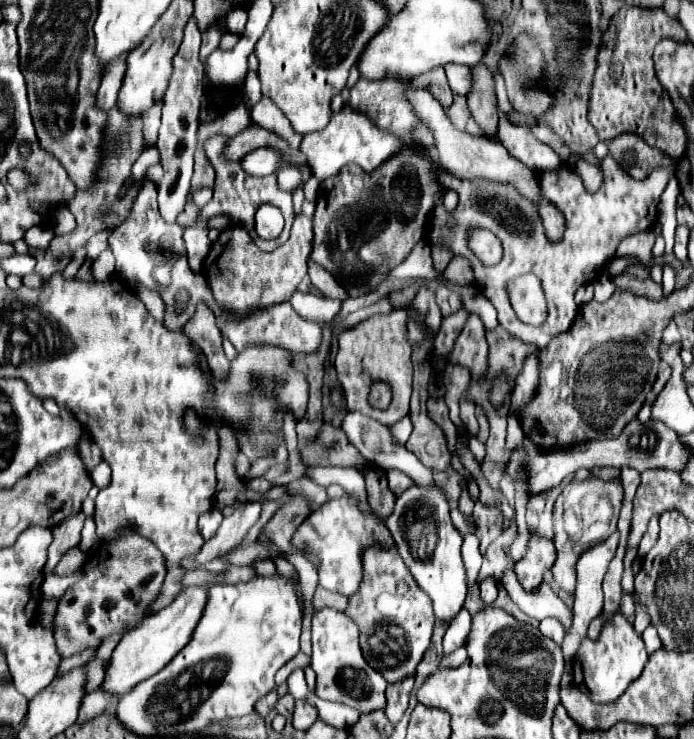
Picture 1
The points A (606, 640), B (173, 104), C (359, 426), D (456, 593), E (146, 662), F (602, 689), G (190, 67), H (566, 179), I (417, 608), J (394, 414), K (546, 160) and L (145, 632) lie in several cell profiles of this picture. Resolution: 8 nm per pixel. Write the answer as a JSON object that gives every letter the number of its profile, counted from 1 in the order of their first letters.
{"A":1,"B":2,"C":3,"D":4,"E":5,"F":1,"G":2,"H":6,"I":7,"J":8,"K":9,"L":5}

